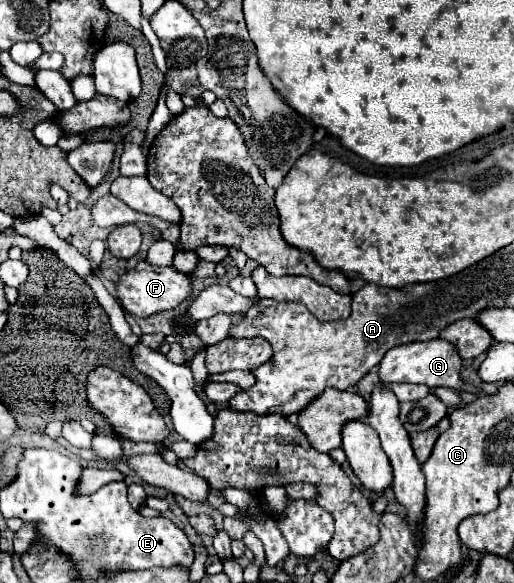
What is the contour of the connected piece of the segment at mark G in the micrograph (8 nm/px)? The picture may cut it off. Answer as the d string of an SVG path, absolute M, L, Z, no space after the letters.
M432 339L426 343L406 343L400 347L392 347L384 359L380 361L380 381L382 383L422 383L430 389L434 387L454 387L462 389L460 381L460 369L462 359L456 351L456 347L450 341L444 339Z

